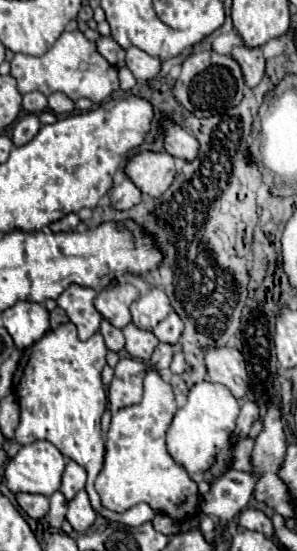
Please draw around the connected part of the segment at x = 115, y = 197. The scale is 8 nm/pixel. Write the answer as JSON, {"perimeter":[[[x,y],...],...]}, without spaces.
{"perimeter":[[[130,180],[118,182],[110,194],[110,206],[114,206],[116,210],[130,210],[140,202],[142,202],[142,192]]]}

